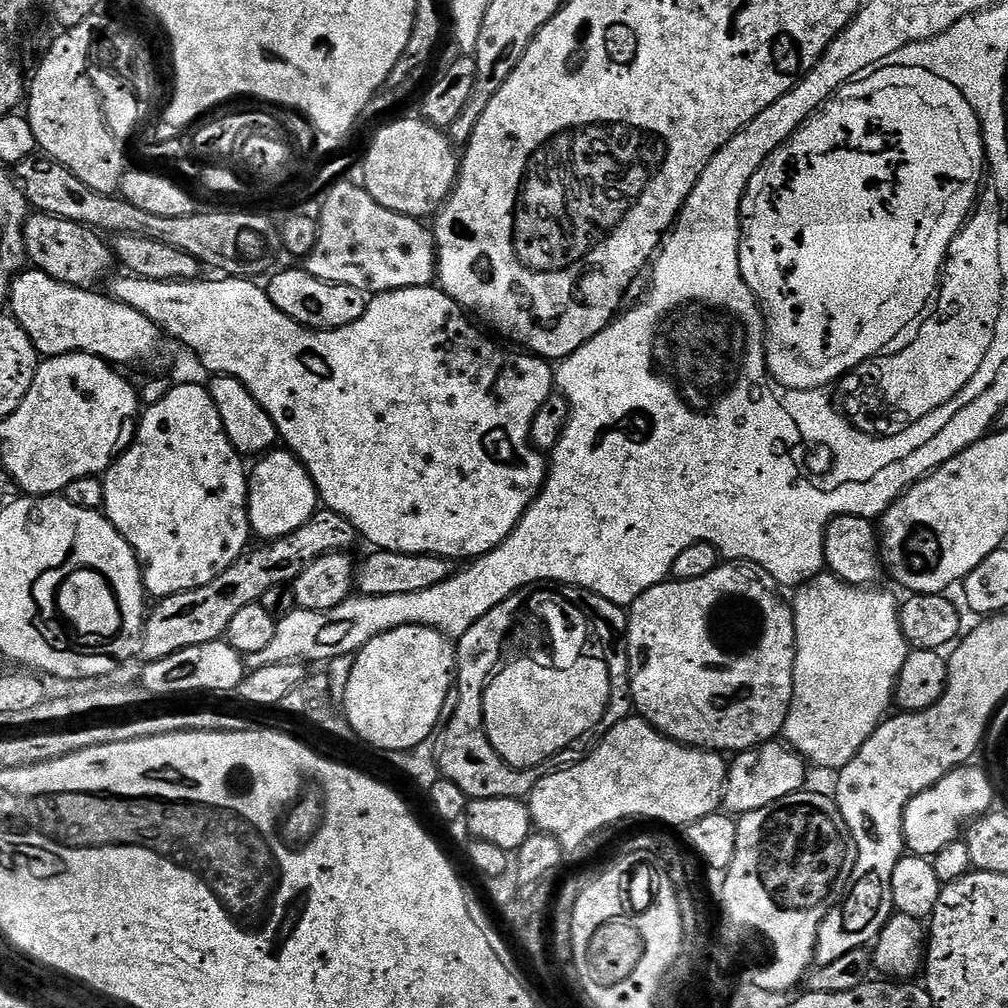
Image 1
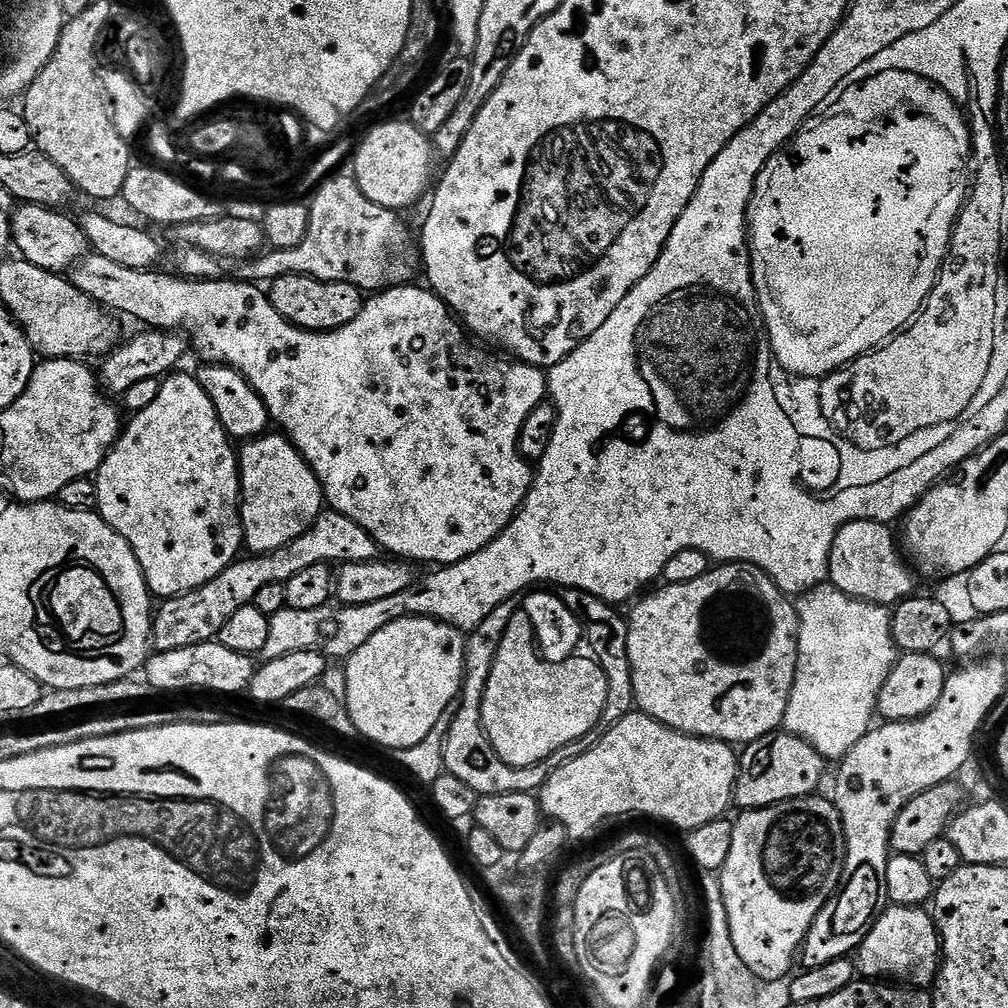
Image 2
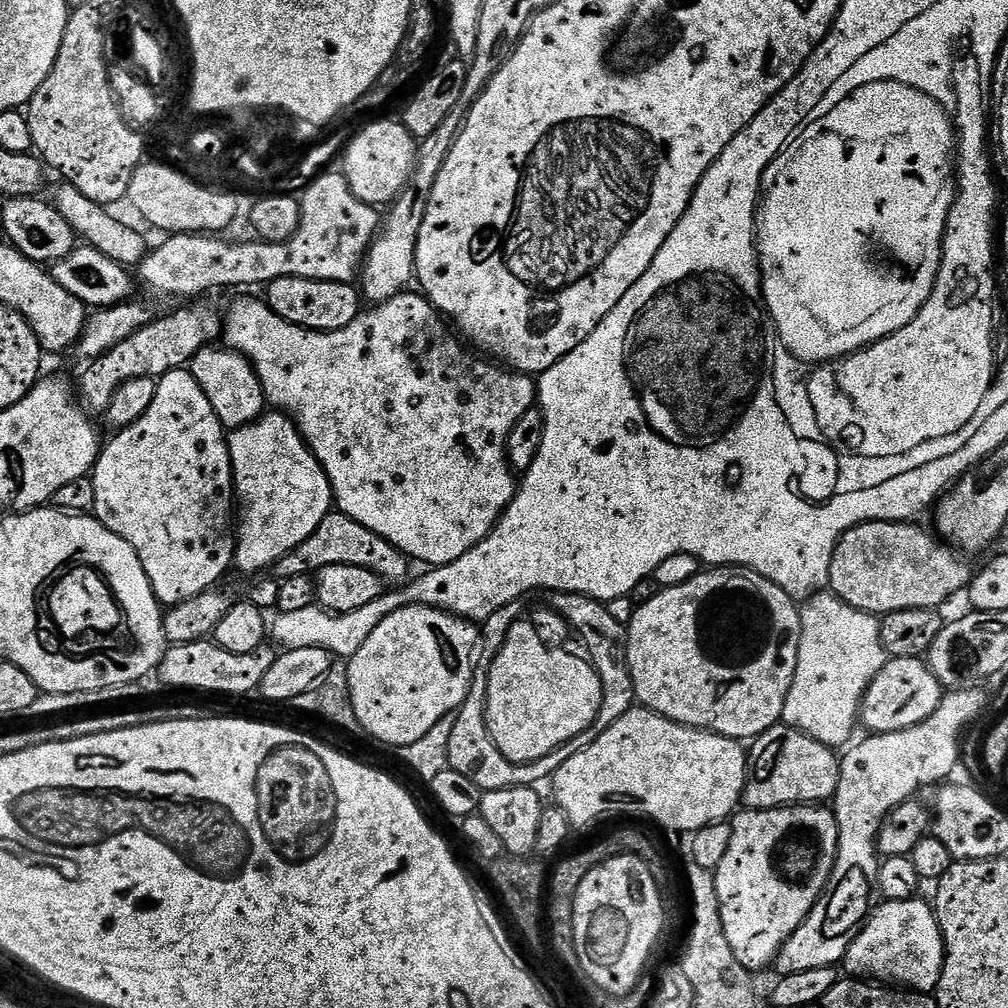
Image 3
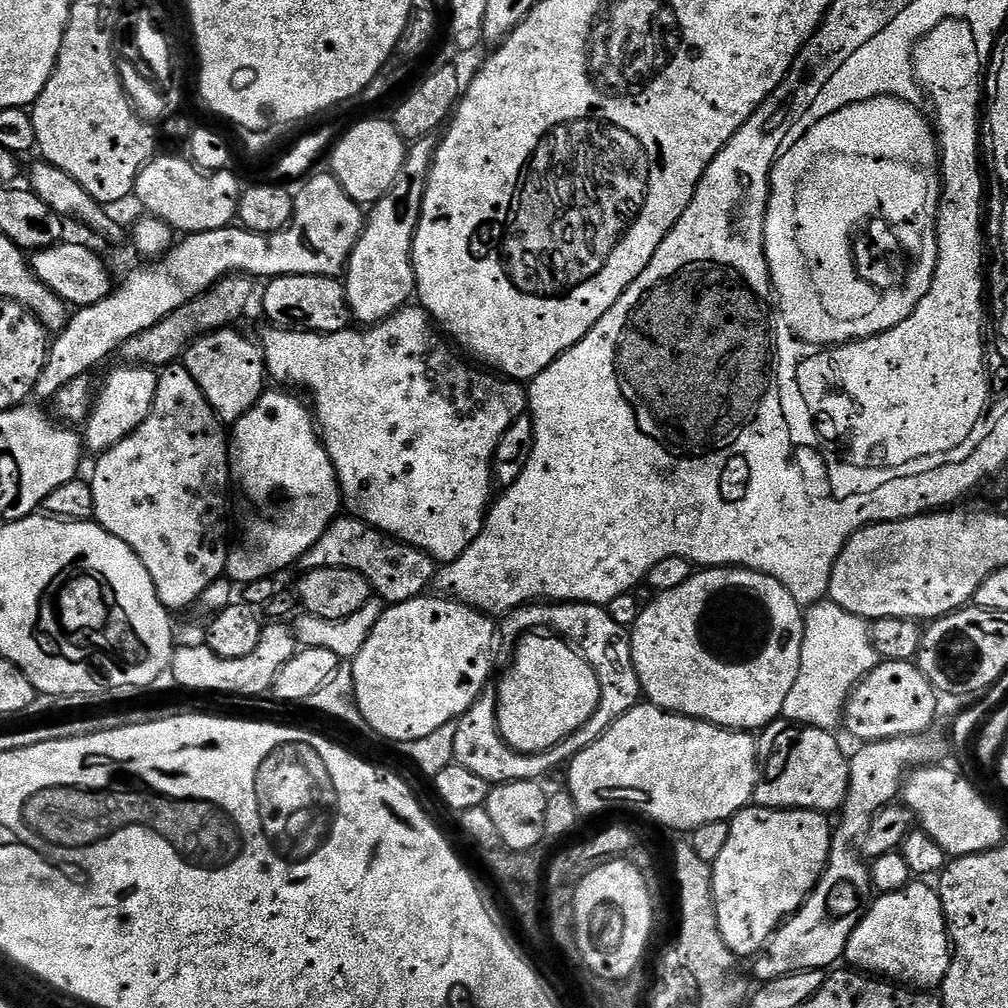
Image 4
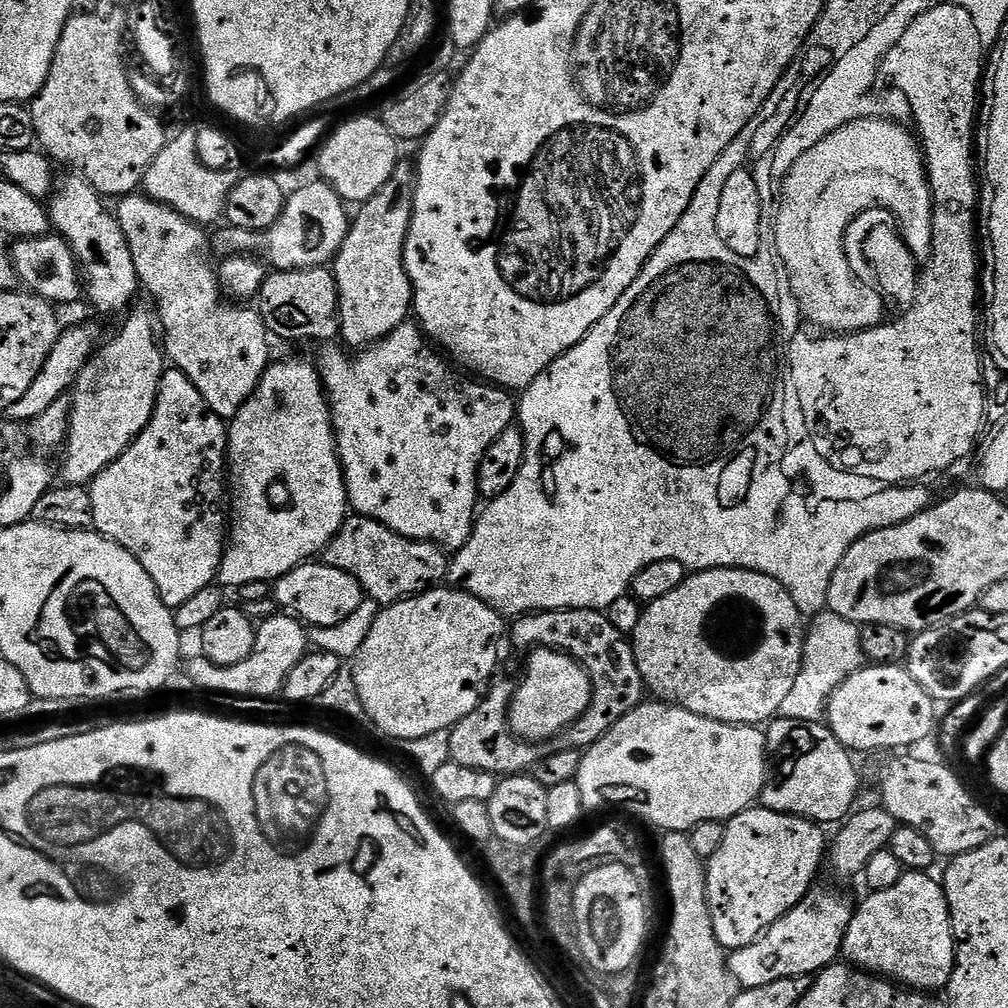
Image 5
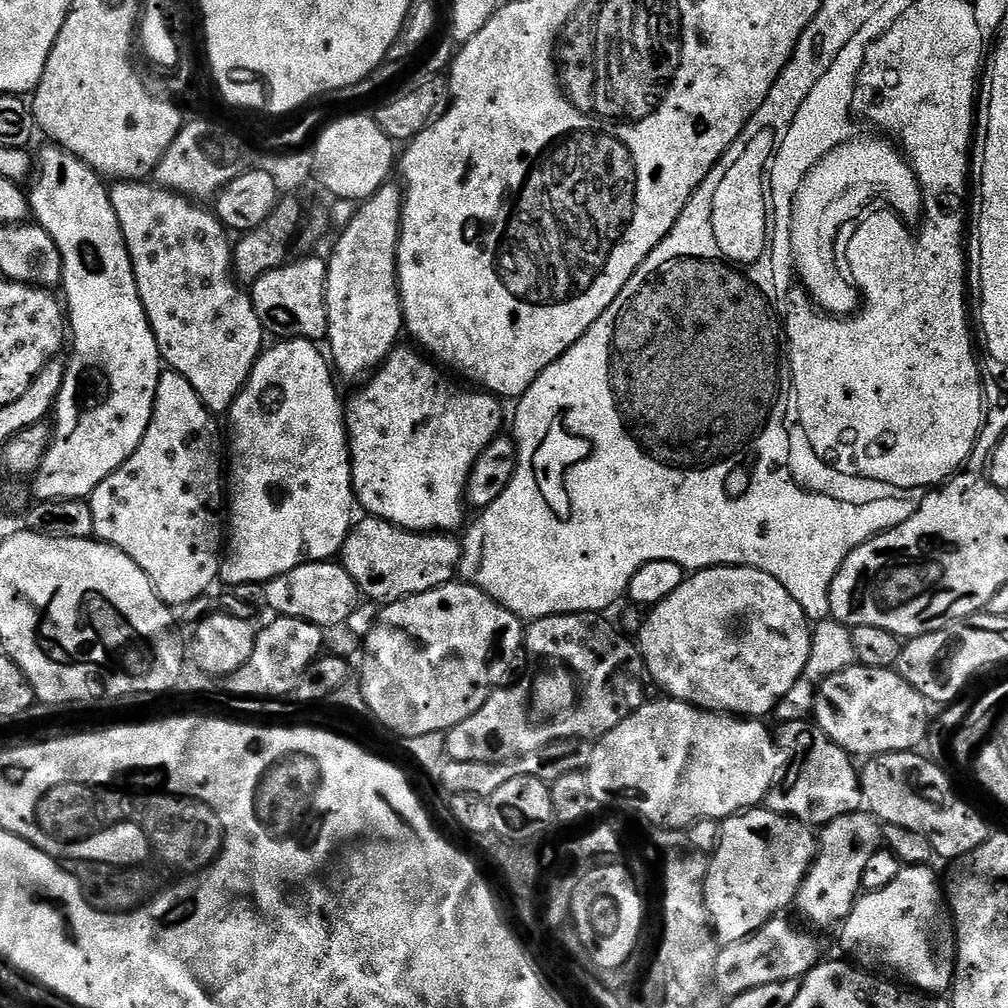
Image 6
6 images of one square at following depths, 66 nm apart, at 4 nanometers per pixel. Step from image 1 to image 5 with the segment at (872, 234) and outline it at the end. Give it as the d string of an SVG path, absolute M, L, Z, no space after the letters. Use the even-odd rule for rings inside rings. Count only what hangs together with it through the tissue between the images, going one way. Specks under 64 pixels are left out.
M882 118L868 120L865 124L852 124L852 128L845 128L842 132L837 132L837 134L831 136L831 139L820 144L820 147L816 148L816 151L809 152L808 156L804 156L804 159L800 160L800 163L796 166L795 172L792 172L791 180L788 180L787 193L782 197L782 208L778 214L777 246L775 250L783 253L784 260L788 263L788 268L791 268L792 283L795 285L796 292L799 293L800 298L803 300L804 308L806 308L809 313L813 312L817 320L828 321L829 328L838 328L847 323L848 320L850 330L862 331L883 320L880 314L880 300L876 300L876 296L872 296L872 292L868 292L868 288L856 288L856 284L852 284L852 276L848 276L848 268L844 268L844 256L840 256L840 235L841 232L845 230L844 225L848 222L849 217L851 217L853 213L860 211L862 206L880 201L880 204L886 204L888 208L895 209L900 215L902 224L904 224L902 230L904 230L904 236L906 236L906 240L908 240L907 245L913 257L920 262L931 257L933 240L932 189L928 182L928 170L924 167L924 156L921 149L918 147L917 137L913 135L907 127L904 129L903 126L905 127L903 123L897 122L895 119L883 120ZM846 305L853 306L853 308L856 309L851 312L850 318L846 317L844 314L848 310Z

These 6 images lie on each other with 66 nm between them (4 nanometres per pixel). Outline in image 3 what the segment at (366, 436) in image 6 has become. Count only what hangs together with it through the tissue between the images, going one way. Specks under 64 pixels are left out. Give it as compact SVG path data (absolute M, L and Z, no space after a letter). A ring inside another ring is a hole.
M405 290L386 302L369 307L361 311L354 318L354 322L350 322L350 326L342 326L342 330L333 332L313 332L302 326L294 326L274 314L274 310L263 299L236 300L232 309L223 317L222 340L232 351L241 352L252 363L252 369L260 379L265 401L295 422L301 438L307 442L328 475L335 507L354 518L354 522L362 522L366 530L374 530L374 534L386 538L386 542L404 553L409 561L421 560L424 566L439 566L454 562L462 558L466 550L476 548L478 542L482 542L492 533L492 527L498 523L501 514L516 497L518 480L512 465L508 463L508 435L518 418L522 418L522 414L526 414L526 410L530 410L537 403L538 384L531 375L497 366L479 355L471 356L452 337L453 329L446 323L445 317L437 312L432 301L423 294L413 292Z

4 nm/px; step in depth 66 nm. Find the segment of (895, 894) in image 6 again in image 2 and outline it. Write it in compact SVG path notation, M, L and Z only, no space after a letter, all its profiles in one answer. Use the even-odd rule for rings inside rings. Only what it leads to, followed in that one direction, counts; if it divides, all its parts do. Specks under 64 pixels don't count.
M889 906L856 949L854 963L861 977L883 978L904 986L931 989L940 970L940 935L936 933L936 924L923 907Z

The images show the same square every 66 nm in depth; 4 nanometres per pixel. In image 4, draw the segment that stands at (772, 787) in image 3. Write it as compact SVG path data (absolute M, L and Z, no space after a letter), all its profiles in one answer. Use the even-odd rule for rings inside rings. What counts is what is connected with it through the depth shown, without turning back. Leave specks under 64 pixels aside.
M773 722L762 732L762 771L755 803L761 808L801 808L839 813L848 797L848 761L833 733L809 724Z

